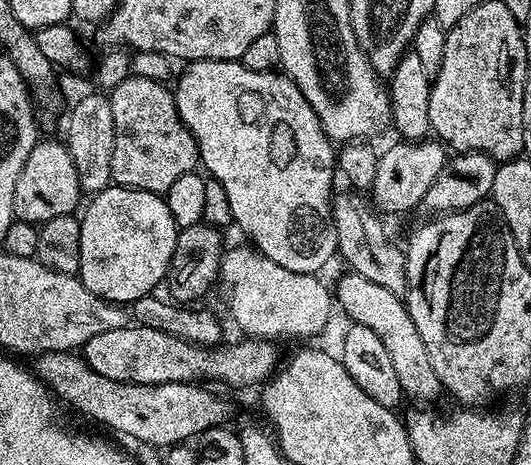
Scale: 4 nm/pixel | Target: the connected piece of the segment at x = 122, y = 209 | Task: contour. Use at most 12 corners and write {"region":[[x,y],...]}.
{"region":[[110,184],[80,214],[91,295],[166,280],[179,232],[160,193]]}

